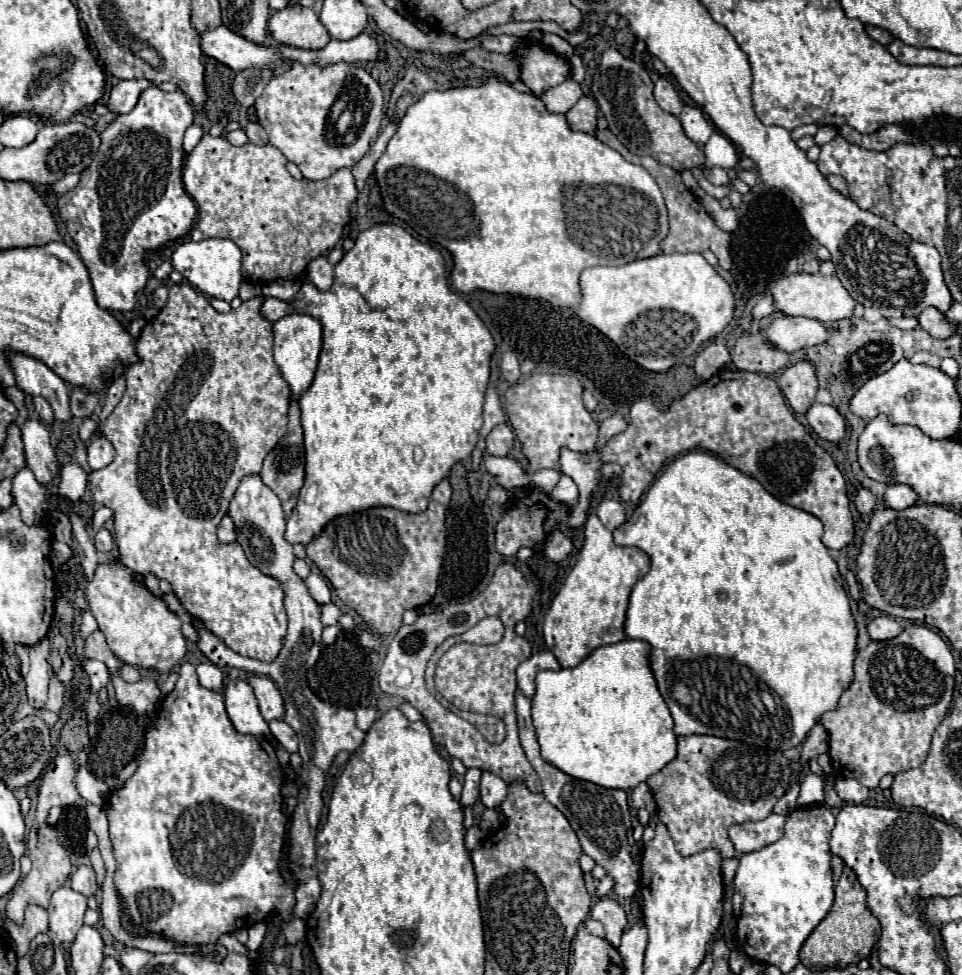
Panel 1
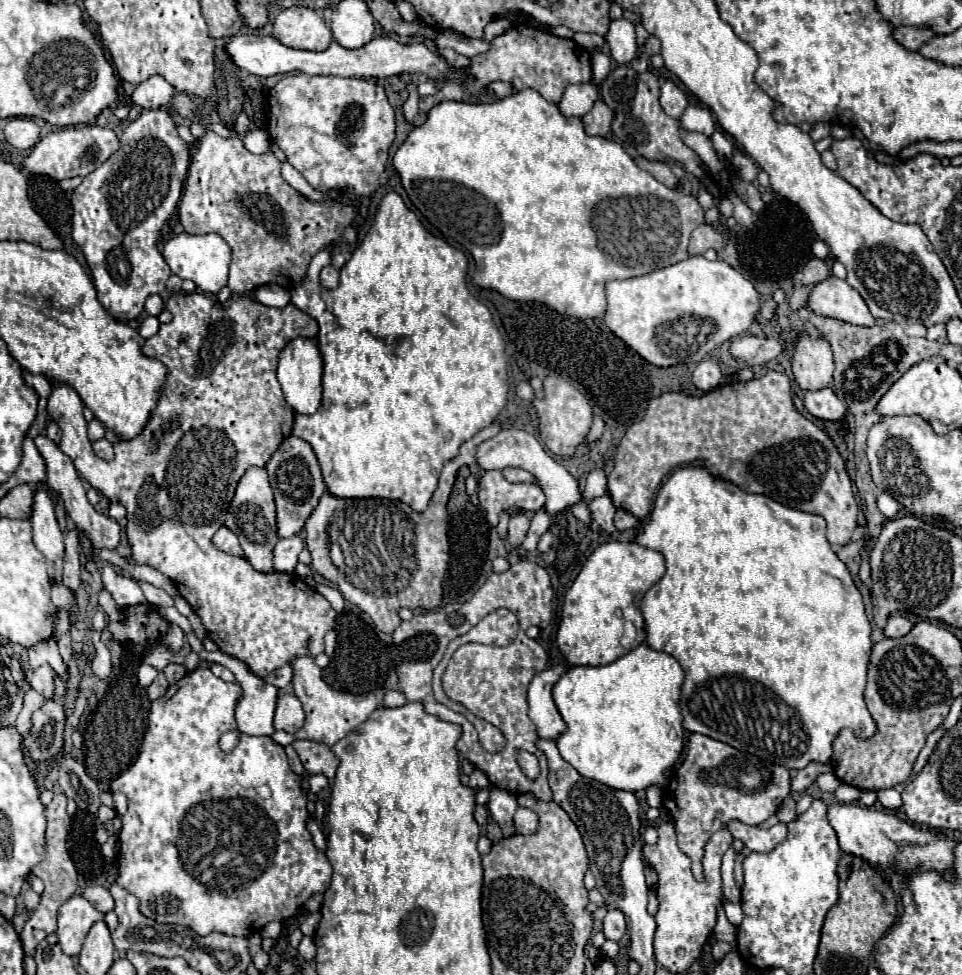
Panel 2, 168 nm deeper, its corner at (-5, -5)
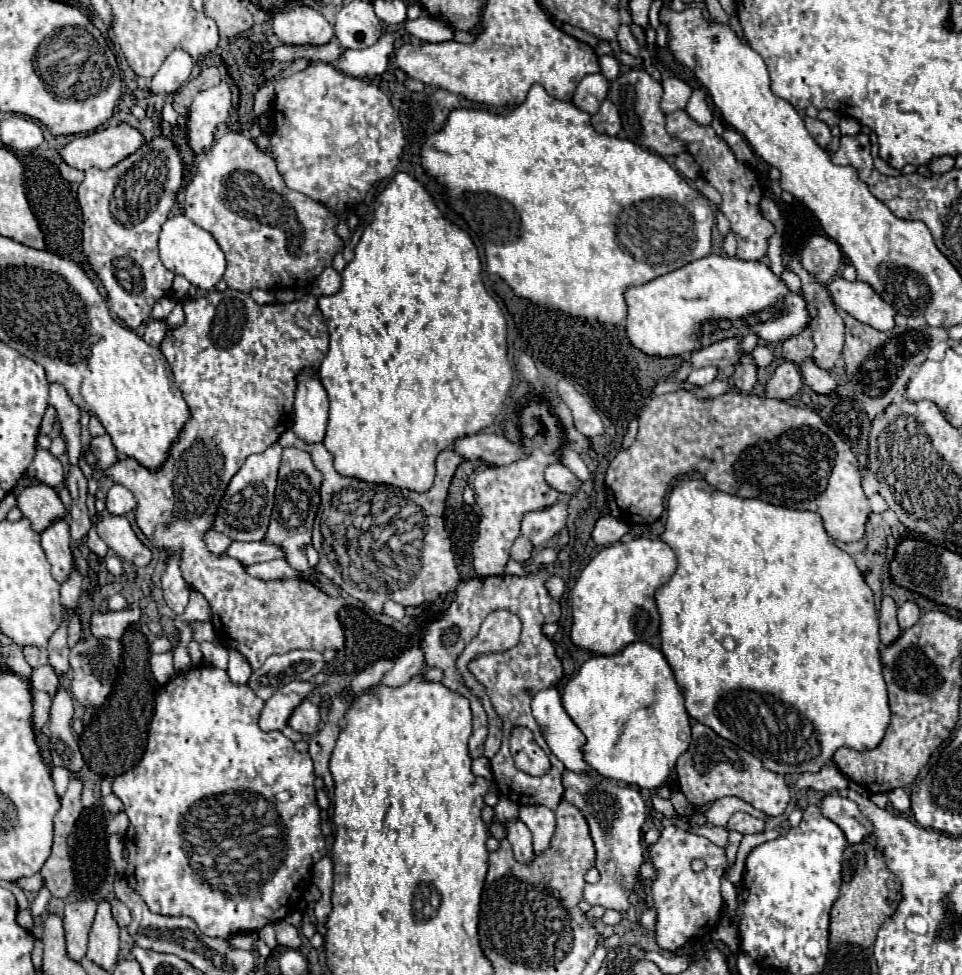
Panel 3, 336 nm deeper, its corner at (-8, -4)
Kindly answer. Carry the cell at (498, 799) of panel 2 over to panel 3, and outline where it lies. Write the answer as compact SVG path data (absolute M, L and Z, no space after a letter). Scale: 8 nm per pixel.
M518 819L514 823L508 823L506 831L508 831L506 837L508 837L508 841L512 843L512 849L514 849L514 857L520 863L532 863L534 851L532 851L532 833L530 833L530 829Z

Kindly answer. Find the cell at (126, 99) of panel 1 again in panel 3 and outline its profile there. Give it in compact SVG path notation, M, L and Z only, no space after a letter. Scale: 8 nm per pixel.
M182 49L172 51L164 61L164 65L160 67L160 71L152 77L152 91L176 93L182 87L182 83L186 83L188 77L192 75L194 65L196 65L194 59L186 51Z

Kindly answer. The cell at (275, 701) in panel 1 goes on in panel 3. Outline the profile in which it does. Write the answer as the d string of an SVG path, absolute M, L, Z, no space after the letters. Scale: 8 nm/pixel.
M304 701L302 705L298 705L288 721L288 725L292 729L296 729L302 735L312 735L318 731L318 723L320 723L320 709L318 705L314 705L312 701Z

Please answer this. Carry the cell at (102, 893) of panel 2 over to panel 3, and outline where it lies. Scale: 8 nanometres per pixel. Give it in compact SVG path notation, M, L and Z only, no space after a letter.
M108 899L108 901L112 903L112 915L114 915L116 923L120 927L128 927L128 923L130 923L130 911L128 911L128 907L122 901L118 901L118 899Z

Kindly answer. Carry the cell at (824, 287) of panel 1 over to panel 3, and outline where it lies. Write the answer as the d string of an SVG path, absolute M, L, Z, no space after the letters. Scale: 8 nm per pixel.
M842 277L834 279L828 285L836 307L848 311L860 323L872 325L878 331L890 331L894 327L896 311L886 303L868 283L864 281L846 281Z

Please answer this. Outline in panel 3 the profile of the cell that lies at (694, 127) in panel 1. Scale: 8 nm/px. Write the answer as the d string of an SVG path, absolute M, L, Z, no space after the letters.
M696 87L692 91L692 97L690 97L688 105L686 105L686 113L700 125L710 125L712 123L712 109L708 107L706 95L708 95L708 91L704 87Z

